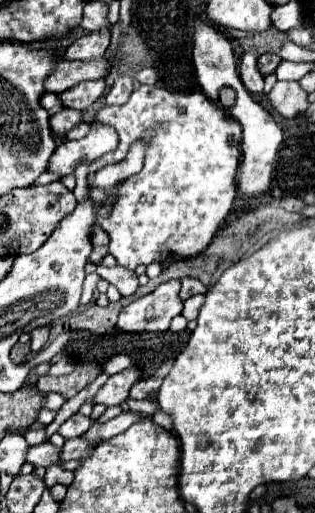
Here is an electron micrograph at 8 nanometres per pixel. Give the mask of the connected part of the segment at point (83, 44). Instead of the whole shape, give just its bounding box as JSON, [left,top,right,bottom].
[64,31,110,61]

